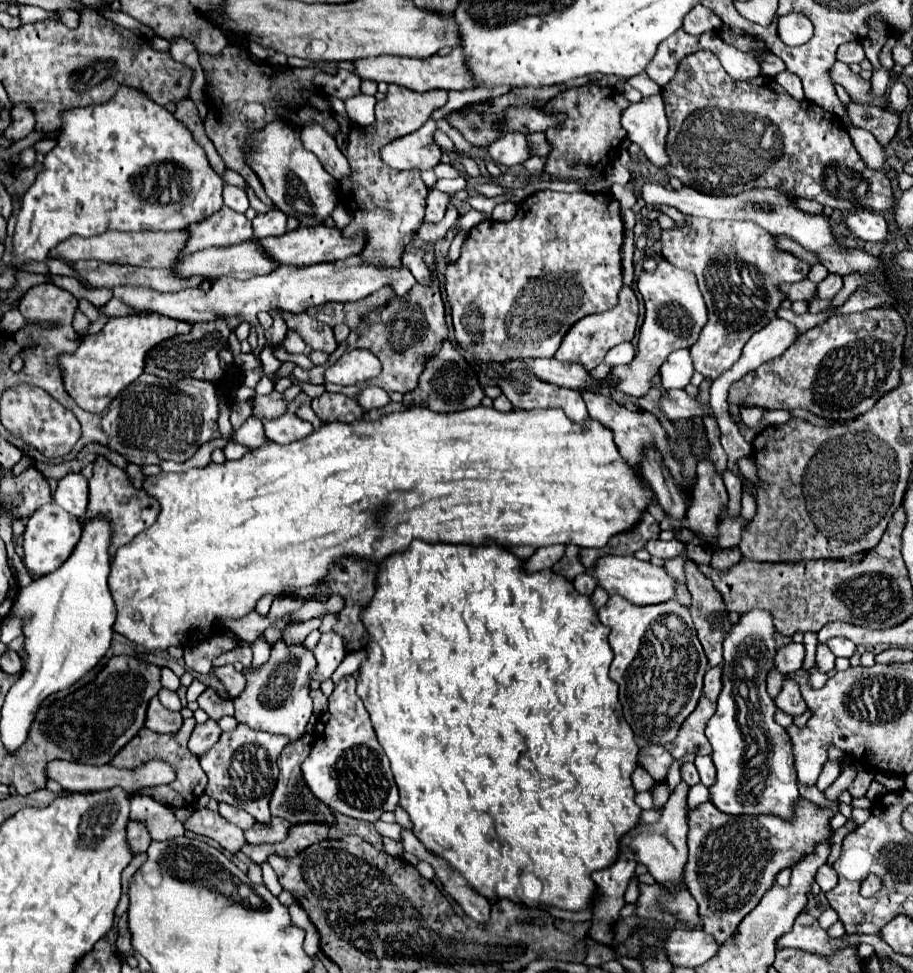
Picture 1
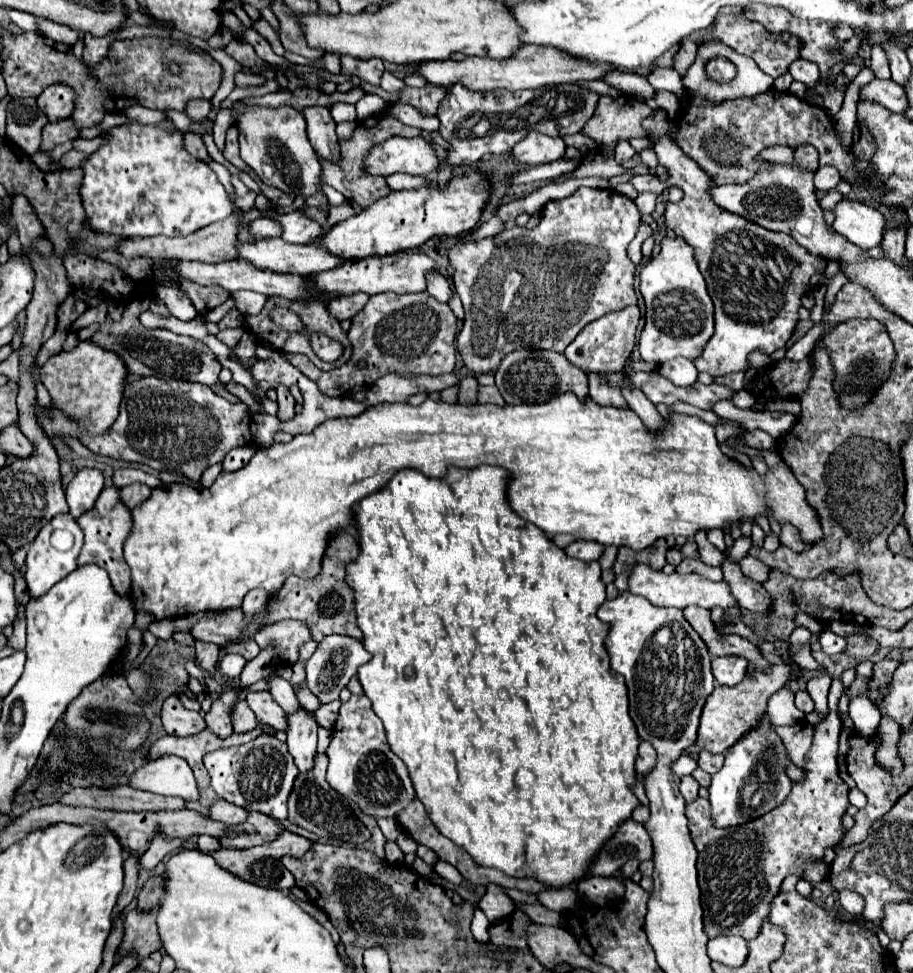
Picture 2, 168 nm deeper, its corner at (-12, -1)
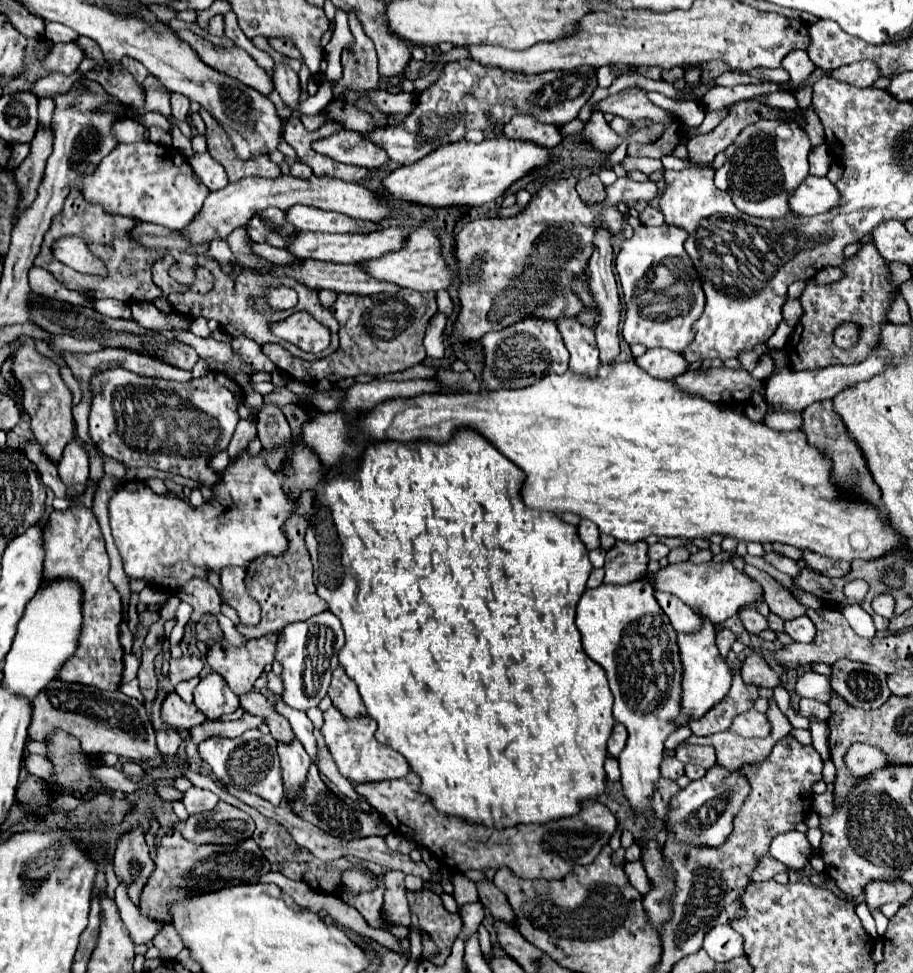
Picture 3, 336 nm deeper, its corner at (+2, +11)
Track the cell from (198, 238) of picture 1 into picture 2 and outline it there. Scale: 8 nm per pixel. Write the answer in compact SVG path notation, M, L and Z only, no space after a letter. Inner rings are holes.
M260 218L250 224L250 232L256 240L266 240L266 238L278 238L282 234L282 226L274 218Z

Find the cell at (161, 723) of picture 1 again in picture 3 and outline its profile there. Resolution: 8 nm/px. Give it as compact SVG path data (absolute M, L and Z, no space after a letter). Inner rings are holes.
M176 692L166 694L160 714L168 726L174 726L178 730L194 728L196 724L202 724L206 720L206 716L194 704L186 704Z

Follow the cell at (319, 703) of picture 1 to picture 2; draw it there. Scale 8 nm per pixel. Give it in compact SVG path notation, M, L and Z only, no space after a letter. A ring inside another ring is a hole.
M300 688L300 690L296 690L296 696L298 696L298 702L300 702L300 706L304 706L304 708L308 708L310 712L314 712L318 706L320 706L320 702L318 702L318 698L308 690L308 688Z

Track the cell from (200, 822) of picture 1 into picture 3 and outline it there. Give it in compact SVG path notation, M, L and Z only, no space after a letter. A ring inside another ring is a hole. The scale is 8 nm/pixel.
M134 826L130 832L122 834L114 850L114 870L120 880L128 882L128 894L136 904L144 880L152 874L154 862L148 856L148 846L144 840L144 828Z

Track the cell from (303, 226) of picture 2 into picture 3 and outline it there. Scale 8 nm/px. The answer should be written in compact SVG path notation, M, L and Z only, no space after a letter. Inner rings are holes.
M292 206L286 210L286 222L302 232L374 232L378 224L356 220L340 212L320 210L316 206Z

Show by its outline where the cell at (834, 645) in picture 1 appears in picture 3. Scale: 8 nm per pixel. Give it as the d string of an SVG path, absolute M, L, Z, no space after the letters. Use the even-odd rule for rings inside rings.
M798 616L794 620L786 620L786 632L796 642L812 642L816 638L816 626L808 616Z

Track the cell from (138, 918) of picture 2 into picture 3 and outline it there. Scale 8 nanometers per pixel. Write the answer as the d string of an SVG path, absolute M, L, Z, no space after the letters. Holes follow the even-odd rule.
M178 830L168 832L158 844L156 868L140 894L140 912L156 922L166 922L168 904L180 896L192 896L194 892L212 892L236 884L254 884L264 874L262 848L252 840L240 844L194 844L186 840Z

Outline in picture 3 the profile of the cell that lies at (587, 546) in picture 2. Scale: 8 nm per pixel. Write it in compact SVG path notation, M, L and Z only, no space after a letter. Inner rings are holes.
M580 520L580 524L578 524L578 536L580 536L580 540L584 542L584 546L588 550L594 550L594 548L600 546L600 540L598 540L600 532L598 532L596 524L592 524L590 520Z

